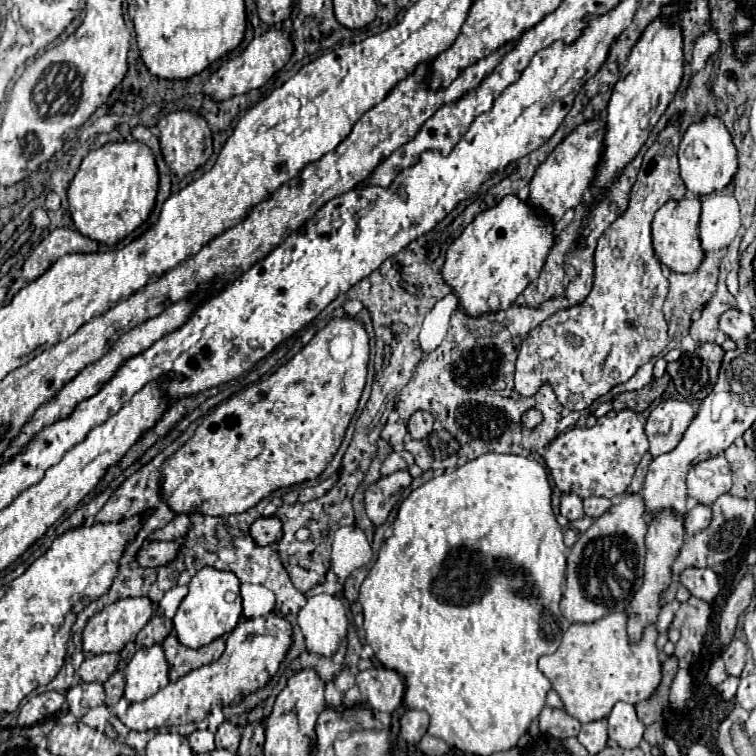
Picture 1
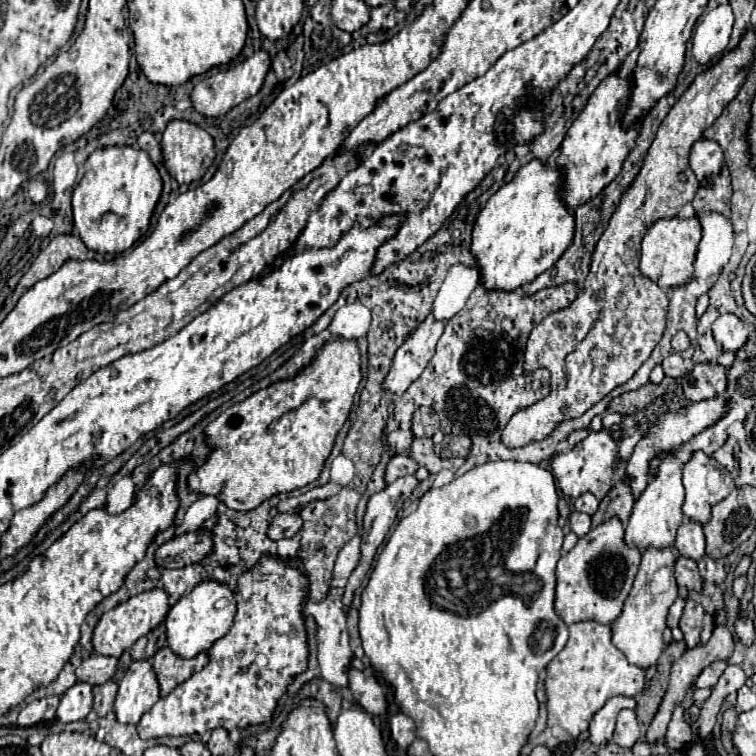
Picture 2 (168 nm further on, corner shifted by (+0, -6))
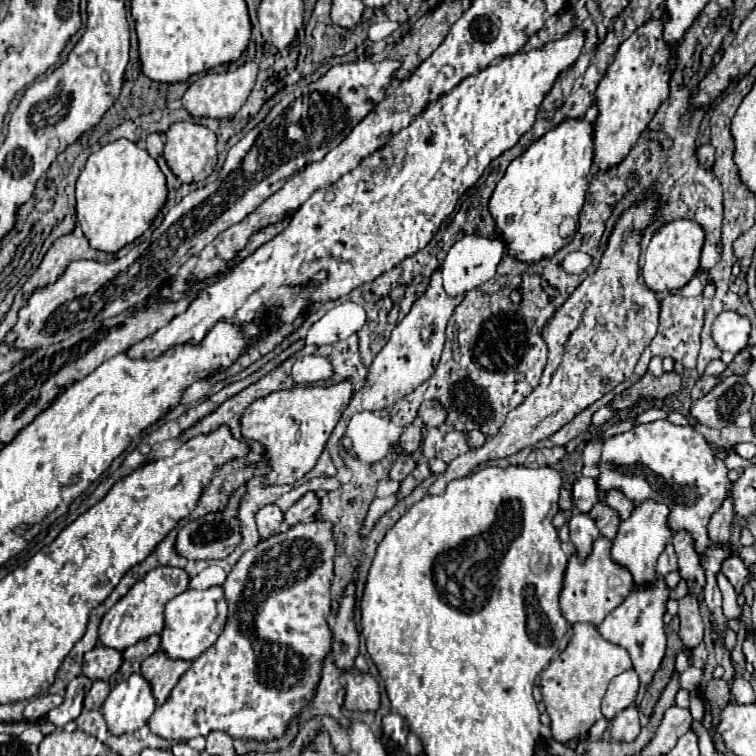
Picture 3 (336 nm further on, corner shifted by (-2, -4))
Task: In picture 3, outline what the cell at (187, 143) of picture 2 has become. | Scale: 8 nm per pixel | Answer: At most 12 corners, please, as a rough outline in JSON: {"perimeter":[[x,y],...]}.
{"perimeter":[[198,123],[166,131],[164,159],[182,183],[206,179],[216,135]]}

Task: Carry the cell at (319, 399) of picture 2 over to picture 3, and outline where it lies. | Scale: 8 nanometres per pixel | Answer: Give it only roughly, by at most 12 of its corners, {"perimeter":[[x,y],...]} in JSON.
{"perimeter":[[300,385],[254,401],[242,435],[264,443],[270,485],[318,461],[352,385]]}

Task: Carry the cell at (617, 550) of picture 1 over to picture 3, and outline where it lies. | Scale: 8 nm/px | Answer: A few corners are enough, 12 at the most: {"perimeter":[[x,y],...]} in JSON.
{"perimeter":[[600,537],[586,561],[570,557],[560,609],[600,625],[630,595],[632,575]]}

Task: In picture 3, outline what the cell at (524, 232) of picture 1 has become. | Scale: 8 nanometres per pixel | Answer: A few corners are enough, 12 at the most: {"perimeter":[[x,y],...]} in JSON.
{"perimeter":[[564,119],[516,157],[490,213],[526,263],[568,239],[594,165],[594,123]]}

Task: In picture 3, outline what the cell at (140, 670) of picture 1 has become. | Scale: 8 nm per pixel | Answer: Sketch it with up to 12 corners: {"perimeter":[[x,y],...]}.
{"perimeter":[[132,673],[110,691],[102,715],[112,735],[146,725],[156,703]]}

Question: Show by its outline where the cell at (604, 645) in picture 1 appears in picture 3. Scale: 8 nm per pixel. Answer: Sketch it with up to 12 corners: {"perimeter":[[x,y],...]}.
{"perimeter":[[576,623],[540,673],[560,743],[602,719],[612,677],[630,669],[624,647]]}

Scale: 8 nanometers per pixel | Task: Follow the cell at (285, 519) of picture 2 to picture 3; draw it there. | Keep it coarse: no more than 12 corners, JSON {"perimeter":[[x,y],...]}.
{"perimeter":[[308,491],[284,513],[286,523],[312,519],[320,499]]}

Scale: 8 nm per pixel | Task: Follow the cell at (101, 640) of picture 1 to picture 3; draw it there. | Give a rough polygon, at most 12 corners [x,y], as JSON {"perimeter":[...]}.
{"perimeter":[[156,567],[102,617],[118,651],[160,633],[164,605],[186,591],[180,567]]}

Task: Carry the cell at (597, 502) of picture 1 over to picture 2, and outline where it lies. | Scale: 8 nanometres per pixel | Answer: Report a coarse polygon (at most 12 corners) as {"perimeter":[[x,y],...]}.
{"perimeter":[[584,493],[574,501],[574,509],[594,515],[598,499]]}

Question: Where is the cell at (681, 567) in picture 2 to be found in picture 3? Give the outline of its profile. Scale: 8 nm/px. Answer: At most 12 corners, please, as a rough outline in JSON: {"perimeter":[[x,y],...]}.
{"perimeter":[[668,541],[666,549],[658,557],[656,571],[666,575],[678,569],[676,553]]}

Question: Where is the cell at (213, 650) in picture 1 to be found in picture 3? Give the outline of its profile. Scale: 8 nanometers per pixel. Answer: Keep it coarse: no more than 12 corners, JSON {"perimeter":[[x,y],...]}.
{"perimeter":[[156,651],[140,665],[162,705],[190,661]]}

